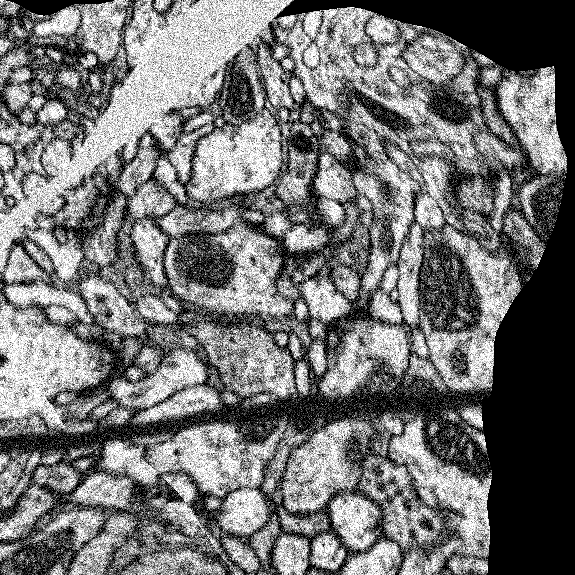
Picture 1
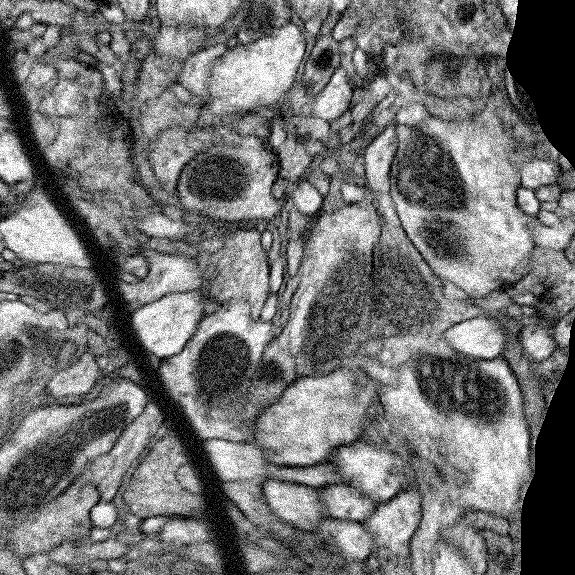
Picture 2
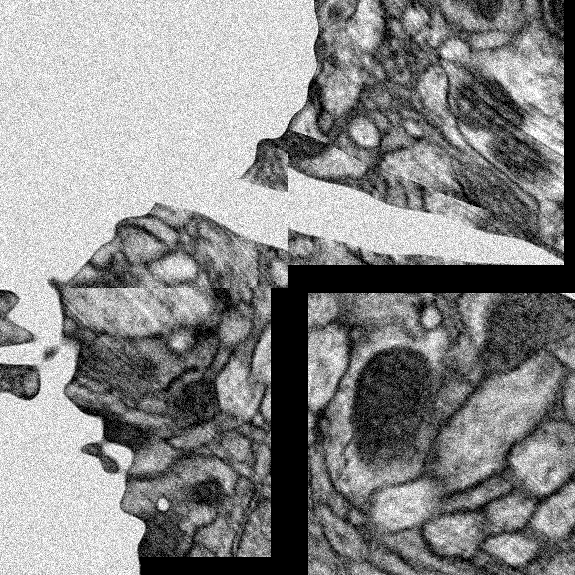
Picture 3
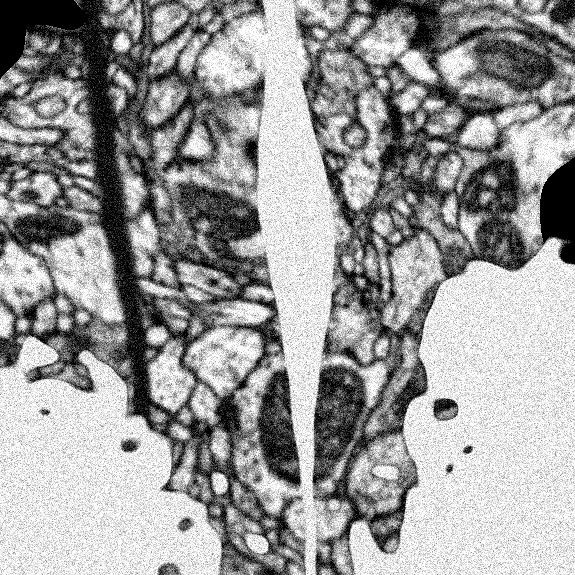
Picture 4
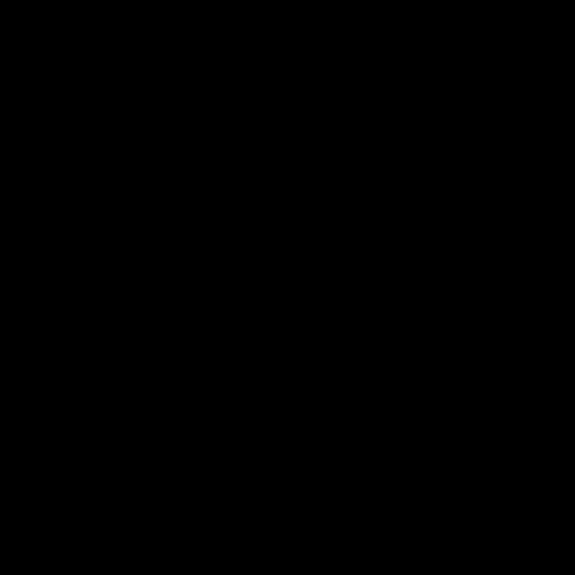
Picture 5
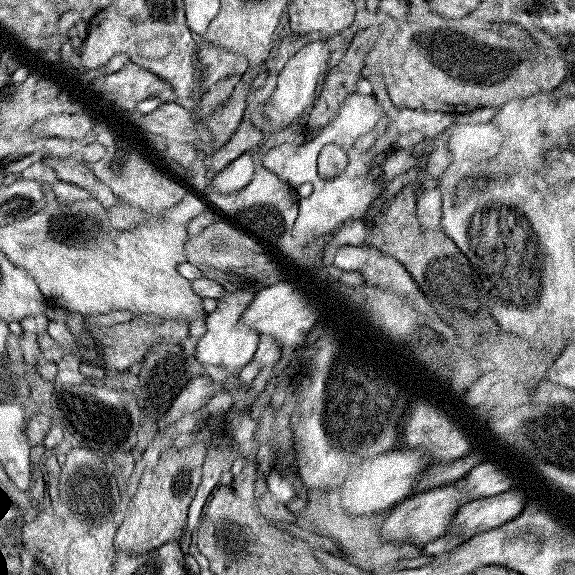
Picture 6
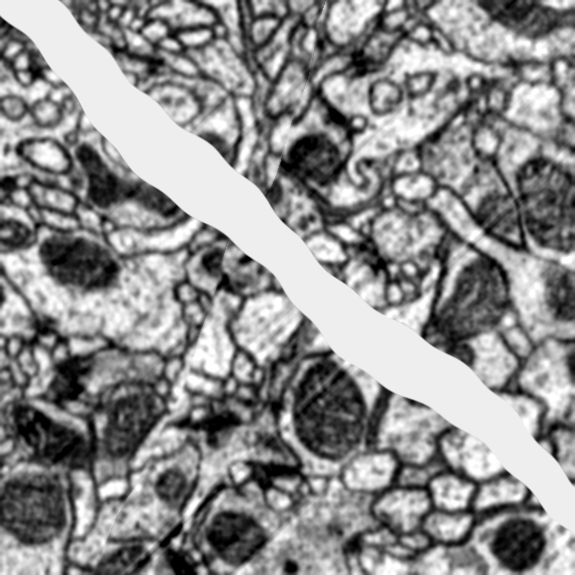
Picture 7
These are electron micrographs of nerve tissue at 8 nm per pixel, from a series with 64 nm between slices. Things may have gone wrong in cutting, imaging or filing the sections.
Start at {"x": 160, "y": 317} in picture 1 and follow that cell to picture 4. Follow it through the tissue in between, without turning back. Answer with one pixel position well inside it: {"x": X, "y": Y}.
{"x": 214, "y": 280}

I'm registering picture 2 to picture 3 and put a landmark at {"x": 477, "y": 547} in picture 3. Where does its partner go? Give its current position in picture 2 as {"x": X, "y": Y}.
{"x": 321, "y": 523}

